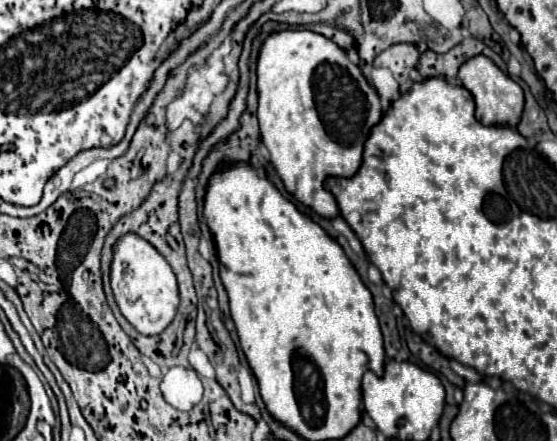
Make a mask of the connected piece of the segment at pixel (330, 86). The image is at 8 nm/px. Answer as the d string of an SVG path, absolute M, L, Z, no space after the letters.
M312 30L272 32L256 62L260 138L270 152L286 190L324 218L334 218L338 206L324 188L326 176L354 176L370 128L380 122L382 106L362 70L330 38Z

